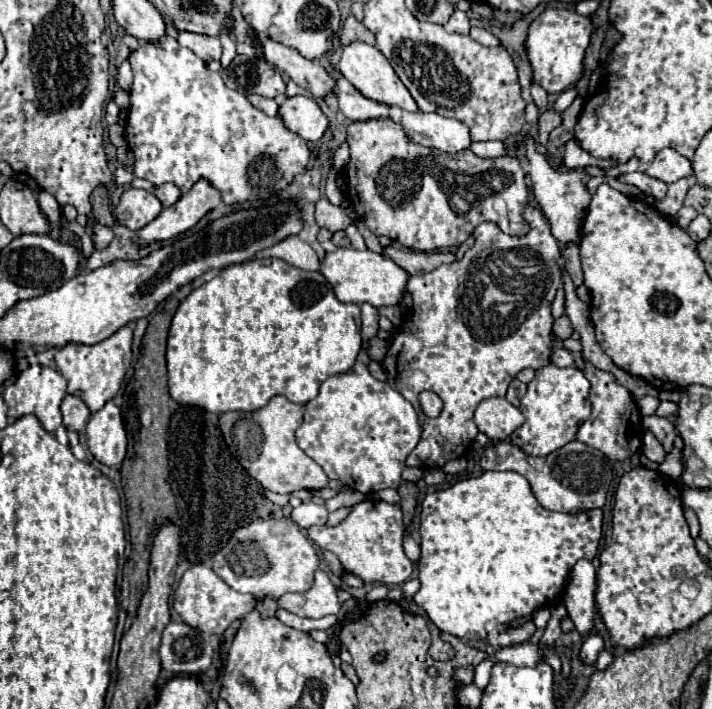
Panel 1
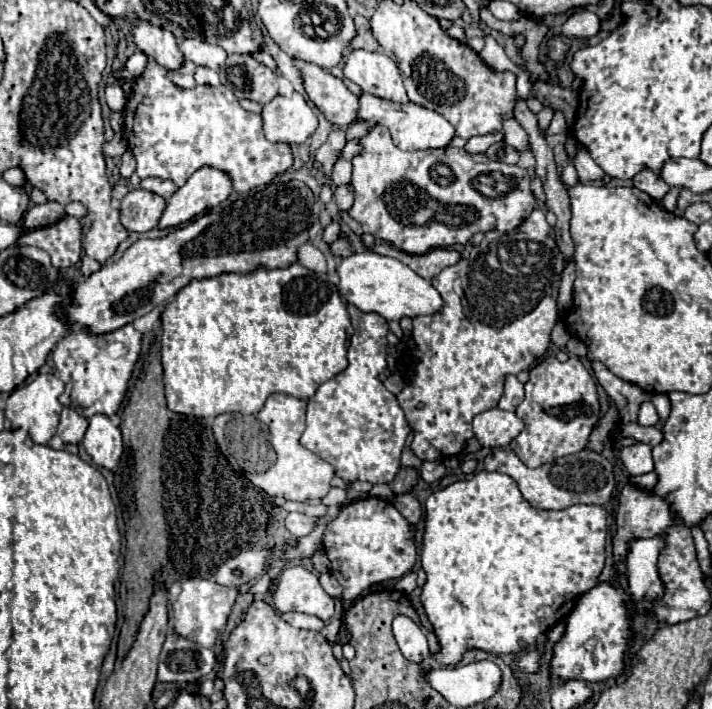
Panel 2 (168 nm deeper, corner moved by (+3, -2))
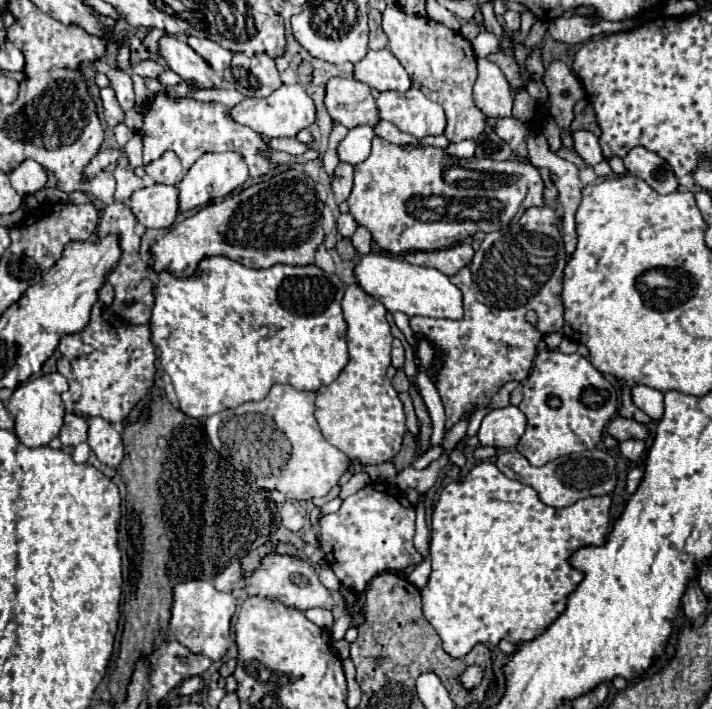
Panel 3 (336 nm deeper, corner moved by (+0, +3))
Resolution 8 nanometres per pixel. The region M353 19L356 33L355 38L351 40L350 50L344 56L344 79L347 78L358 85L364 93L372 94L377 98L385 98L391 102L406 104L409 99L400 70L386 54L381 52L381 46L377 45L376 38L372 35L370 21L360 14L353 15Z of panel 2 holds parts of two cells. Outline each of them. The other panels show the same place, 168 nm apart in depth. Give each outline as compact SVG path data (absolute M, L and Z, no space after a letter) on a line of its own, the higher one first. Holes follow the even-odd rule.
M353 15L356 28L355 38L351 40L350 49L366 50L366 51L381 51L381 46L377 45L376 38L372 35L370 21L364 16Z
M350 49L344 61L344 79L358 85L364 93L399 104L409 102L400 70L386 54Z

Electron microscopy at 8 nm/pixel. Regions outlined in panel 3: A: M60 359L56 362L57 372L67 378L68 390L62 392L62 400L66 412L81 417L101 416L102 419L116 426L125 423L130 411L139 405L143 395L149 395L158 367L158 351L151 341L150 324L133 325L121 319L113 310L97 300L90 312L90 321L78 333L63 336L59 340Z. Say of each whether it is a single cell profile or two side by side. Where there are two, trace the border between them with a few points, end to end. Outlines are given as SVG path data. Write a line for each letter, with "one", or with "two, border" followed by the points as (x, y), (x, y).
A: one

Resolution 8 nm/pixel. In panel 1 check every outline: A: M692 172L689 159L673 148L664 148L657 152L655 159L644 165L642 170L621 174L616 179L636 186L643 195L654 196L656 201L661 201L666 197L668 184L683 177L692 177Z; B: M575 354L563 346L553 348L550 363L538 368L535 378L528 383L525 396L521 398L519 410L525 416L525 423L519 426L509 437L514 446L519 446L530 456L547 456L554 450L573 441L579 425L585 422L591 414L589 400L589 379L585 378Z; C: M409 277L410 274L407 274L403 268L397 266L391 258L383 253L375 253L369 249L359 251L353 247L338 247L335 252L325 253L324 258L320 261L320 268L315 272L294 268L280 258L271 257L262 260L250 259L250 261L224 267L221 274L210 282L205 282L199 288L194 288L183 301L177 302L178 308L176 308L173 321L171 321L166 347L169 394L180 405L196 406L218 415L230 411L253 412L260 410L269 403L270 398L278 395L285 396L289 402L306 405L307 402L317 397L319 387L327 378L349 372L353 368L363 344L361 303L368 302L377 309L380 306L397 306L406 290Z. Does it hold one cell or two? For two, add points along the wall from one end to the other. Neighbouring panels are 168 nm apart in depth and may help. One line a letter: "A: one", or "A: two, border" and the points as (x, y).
A: two, border (642, 170), (644, 173), (660, 179), (667, 185)
B: two, border (549, 363), (558, 367), (565, 367), (576, 363)
C: two, border (317, 271), (323, 276), (338, 299), (359, 305)

